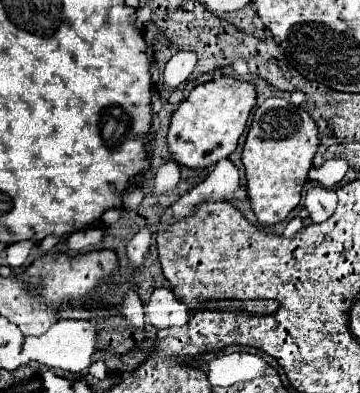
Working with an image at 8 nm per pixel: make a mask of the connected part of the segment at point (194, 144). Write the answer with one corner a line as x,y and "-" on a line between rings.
222,76
218,80
196,86
188,94
188,98
174,110
170,120
166,142
174,162
188,168
206,168
230,156
238,146
238,138
244,132
248,114
254,104
254,86
232,76

